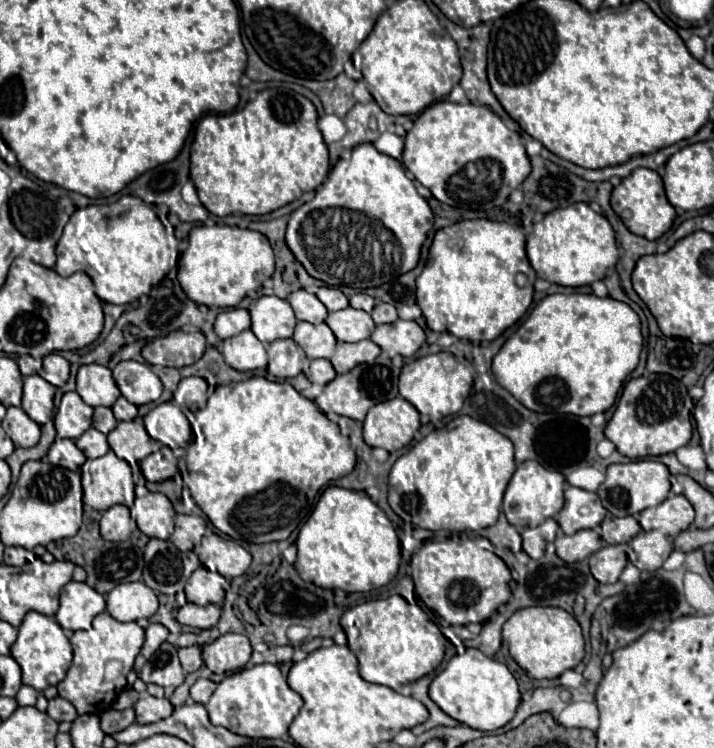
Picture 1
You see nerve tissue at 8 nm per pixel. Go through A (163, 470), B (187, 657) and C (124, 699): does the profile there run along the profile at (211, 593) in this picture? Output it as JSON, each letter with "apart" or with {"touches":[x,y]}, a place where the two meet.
{"A":"apart","B":"apart","C":"apart"}

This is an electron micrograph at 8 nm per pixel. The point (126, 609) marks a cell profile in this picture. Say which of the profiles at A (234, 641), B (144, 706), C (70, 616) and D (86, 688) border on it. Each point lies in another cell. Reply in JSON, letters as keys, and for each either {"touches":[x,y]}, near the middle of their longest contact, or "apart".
{"A":"apart","B":"apart","C":{"touches":[105,603]},"D":{"touches":[120,621]}}

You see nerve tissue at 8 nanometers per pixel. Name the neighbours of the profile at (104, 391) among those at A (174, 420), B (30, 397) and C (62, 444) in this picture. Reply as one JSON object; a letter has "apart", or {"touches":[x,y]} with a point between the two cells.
{"A":"apart","B":"apart","C":"apart"}

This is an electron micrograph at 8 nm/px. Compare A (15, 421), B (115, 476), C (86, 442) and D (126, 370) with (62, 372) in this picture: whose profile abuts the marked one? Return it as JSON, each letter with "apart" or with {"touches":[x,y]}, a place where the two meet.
{"A":"apart","B":"apart","C":"apart","D":"apart"}

